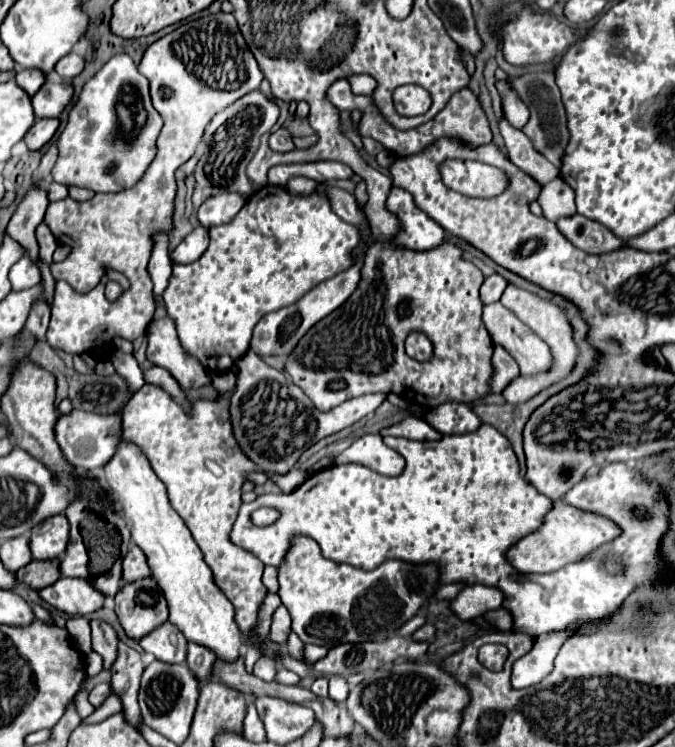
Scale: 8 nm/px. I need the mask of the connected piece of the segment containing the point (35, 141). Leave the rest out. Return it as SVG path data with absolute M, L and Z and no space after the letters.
M38 119L24 135L24 143L28 145L30 151L38 151L42 145L46 145L52 139L58 125L60 125L58 119Z

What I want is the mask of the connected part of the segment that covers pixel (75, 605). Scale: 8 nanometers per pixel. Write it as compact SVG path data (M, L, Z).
M60 577L54 585L40 591L40 599L68 617L90 615L102 607L104 595L100 595L86 579L64 579Z

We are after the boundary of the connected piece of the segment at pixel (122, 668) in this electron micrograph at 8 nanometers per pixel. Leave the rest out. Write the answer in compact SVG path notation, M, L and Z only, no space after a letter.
M124 643L118 645L118 659L112 665L112 695L118 695L122 699L122 713L128 723L140 731L140 707L138 707L138 689L140 689L140 675L144 671L144 665L140 661L140 655L126 647Z

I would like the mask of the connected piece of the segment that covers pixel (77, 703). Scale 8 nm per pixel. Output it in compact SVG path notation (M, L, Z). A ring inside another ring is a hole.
M80 687L80 691L78 691L78 693L74 695L74 699L72 699L72 703L74 703L74 707L76 707L76 711L78 711L80 717L88 717L88 715L94 711L94 707L88 703L86 695L88 695L88 691L86 691L84 687Z

